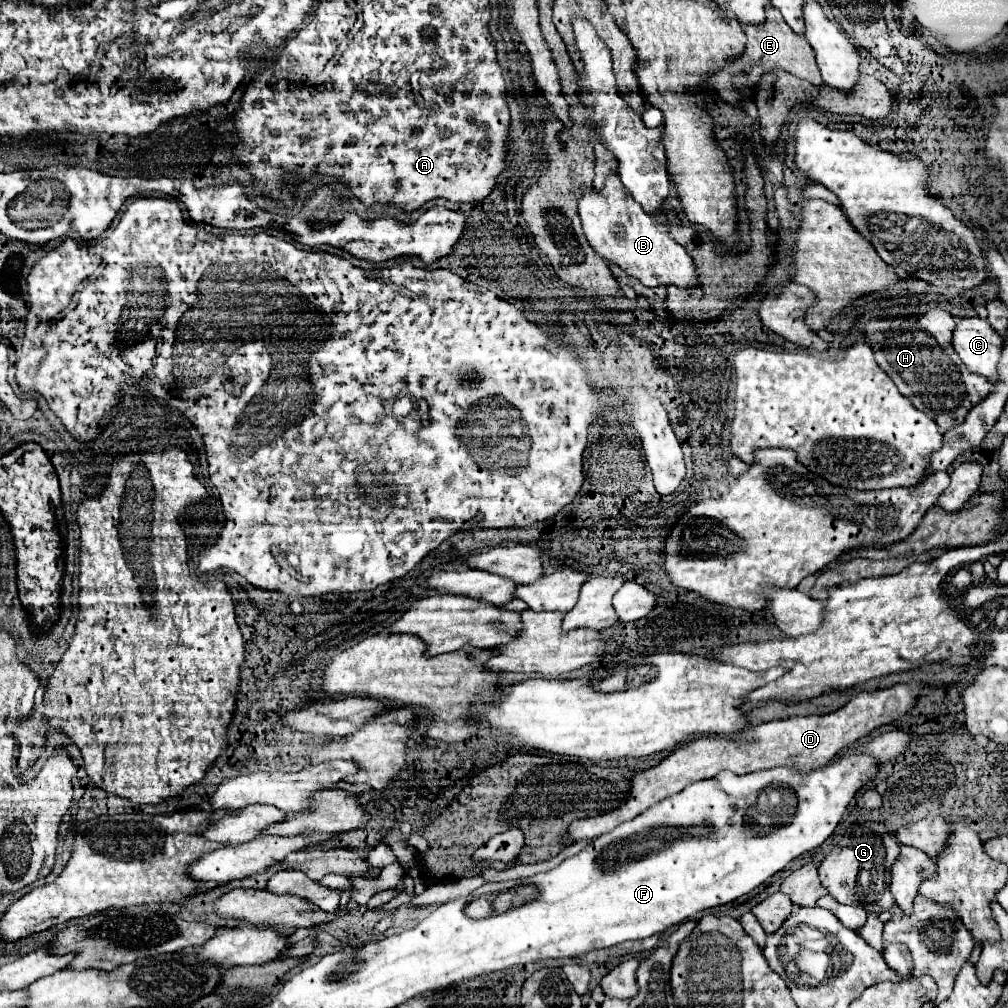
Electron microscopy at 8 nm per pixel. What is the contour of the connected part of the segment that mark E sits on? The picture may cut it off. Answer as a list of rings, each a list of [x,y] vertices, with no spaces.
[[[767,6],[767,18],[763,24],[747,24],[745,26],[745,36],[747,36],[747,46],[743,50],[743,54],[739,54],[735,60],[729,60],[721,70],[715,70],[711,76],[711,86],[717,90],[719,98],[723,98],[725,102],[729,102],[731,106],[741,108],[741,98],[743,94],[751,94],[755,92],[755,82],[759,80],[759,76],[771,68],[783,68],[785,72],[803,78],[815,86],[823,86],[823,80],[819,76],[819,68],[815,64],[815,54],[813,48],[807,44],[803,34],[793,32],[783,16],[779,16],[779,10],[773,6]]]

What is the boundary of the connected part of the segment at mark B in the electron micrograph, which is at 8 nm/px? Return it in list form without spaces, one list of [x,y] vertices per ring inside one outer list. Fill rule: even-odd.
[[[617,172],[605,176],[601,190],[583,188],[583,194],[577,196],[577,208],[583,232],[593,250],[605,260],[621,266],[629,276],[639,278],[645,286],[675,284],[687,288],[697,284],[695,264],[687,250],[663,230],[657,216],[647,214],[641,204],[633,200],[623,188]]]

